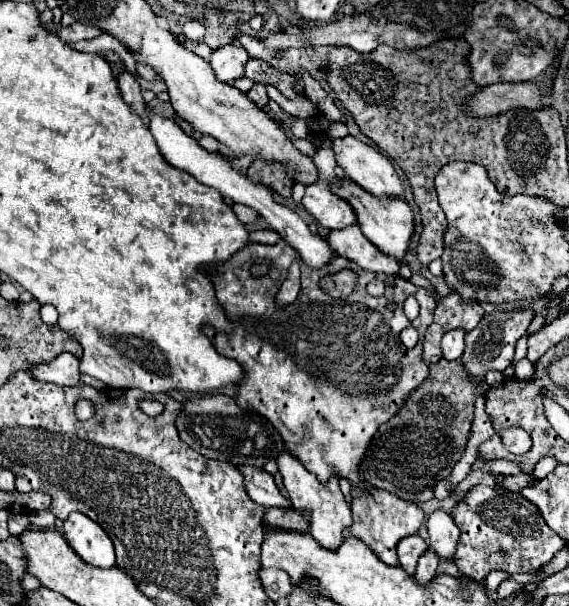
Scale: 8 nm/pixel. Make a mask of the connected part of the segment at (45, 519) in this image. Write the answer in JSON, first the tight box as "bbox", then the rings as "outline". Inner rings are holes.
{"bbox":[28,510,56,529],"outline":[[[49,510],[39,511],[36,512],[36,514],[30,513],[28,516],[31,524],[34,524],[41,529],[54,526],[56,521],[56,517]]]}

